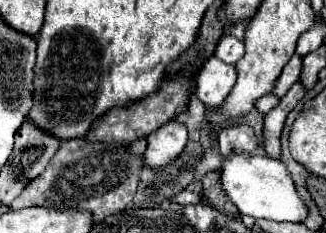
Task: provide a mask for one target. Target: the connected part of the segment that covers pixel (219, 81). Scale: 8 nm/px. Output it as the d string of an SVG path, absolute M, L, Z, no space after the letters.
M211 55L197 73L197 99L205 107L221 107L237 81L235 65L227 65Z

